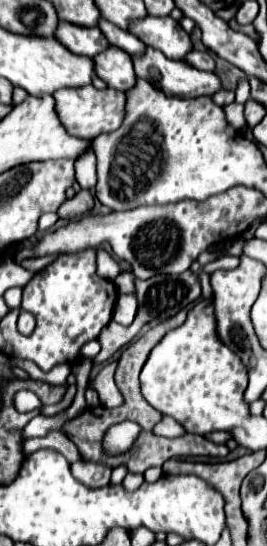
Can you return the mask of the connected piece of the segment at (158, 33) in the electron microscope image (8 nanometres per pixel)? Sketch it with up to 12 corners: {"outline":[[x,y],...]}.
{"outline":[[143,17],[129,33],[169,59],[191,51],[189,35],[171,17]]}

